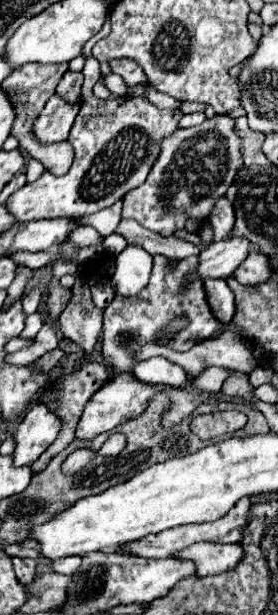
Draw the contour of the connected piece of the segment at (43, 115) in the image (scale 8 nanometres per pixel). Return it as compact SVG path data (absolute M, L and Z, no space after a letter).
M53 95L35 121L35 135L39 135L39 139L45 143L65 141L79 111L81 101L69 103L59 95Z

